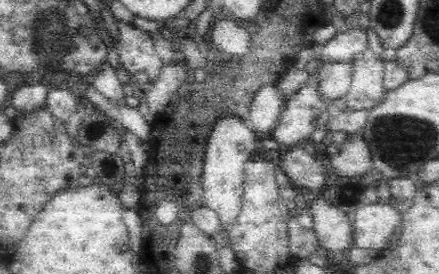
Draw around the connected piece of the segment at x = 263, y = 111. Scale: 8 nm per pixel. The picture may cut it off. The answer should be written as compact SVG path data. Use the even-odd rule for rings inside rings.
M260 83L249 100L248 124L256 133L264 135L275 126L282 105L283 99L273 84Z

